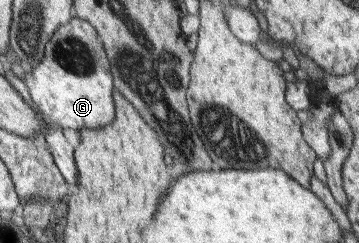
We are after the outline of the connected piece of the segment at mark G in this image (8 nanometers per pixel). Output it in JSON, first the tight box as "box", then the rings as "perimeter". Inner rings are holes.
{"box":[23,17,115,129],"perimeter":[[[78,17],[70,18],[46,44],[40,65],[23,78],[39,112],[62,128],[99,129],[115,119],[113,76],[97,36],[88,22]]]}

